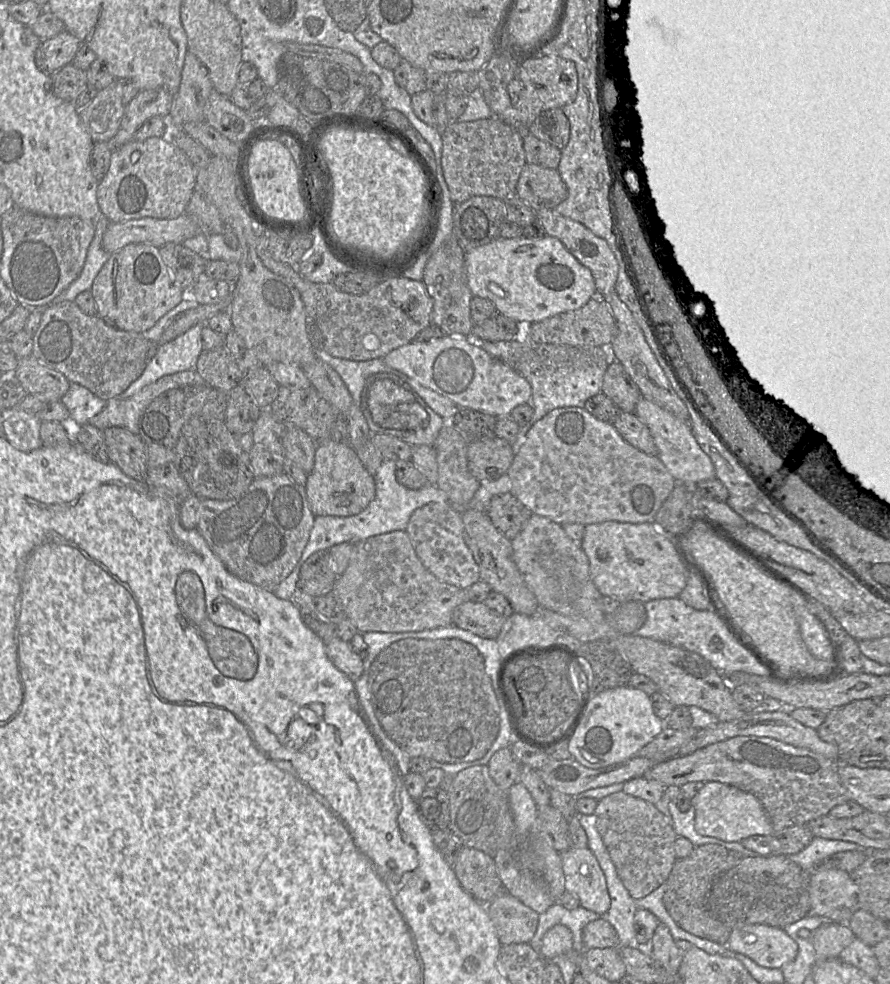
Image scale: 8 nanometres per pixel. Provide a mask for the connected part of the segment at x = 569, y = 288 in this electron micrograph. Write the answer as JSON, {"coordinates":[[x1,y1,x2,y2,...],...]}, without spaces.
{"coordinates":[[548,235,540,239,523,236,511,239,497,237,485,245,466,251,464,265,467,284,473,296,489,299,494,303,497,313,516,322,534,324,577,310,596,296,595,282,590,270,579,263,557,238]]}

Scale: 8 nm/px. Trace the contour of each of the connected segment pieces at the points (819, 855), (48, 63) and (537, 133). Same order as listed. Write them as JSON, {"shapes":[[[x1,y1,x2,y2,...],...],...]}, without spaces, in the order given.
{"shapes":[[[813,837,811,842,800,852,786,855,805,871,813,871,820,863,834,854,859,849,856,843]],[[67,31,41,41,35,53,36,66,42,72,53,75,72,63,81,42]],[[561,108,542,112,533,123,523,131,551,144,560,151,569,140,569,121]]]}

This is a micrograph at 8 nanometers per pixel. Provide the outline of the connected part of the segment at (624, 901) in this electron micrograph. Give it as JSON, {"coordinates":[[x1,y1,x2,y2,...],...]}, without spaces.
{"coordinates":[[578,813,578,820,587,834,588,848,595,855,606,878,610,908,601,917,604,917,616,930,620,946,638,949,640,943,636,939,634,929,634,915,638,909,635,900,617,874,609,852,596,828,594,813,590,815]]}

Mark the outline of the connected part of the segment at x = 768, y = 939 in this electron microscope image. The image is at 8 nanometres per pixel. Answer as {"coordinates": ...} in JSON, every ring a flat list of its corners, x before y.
{"coordinates":[[748,924,735,927,726,946,765,968,780,968,793,961,797,943,779,927]]}

